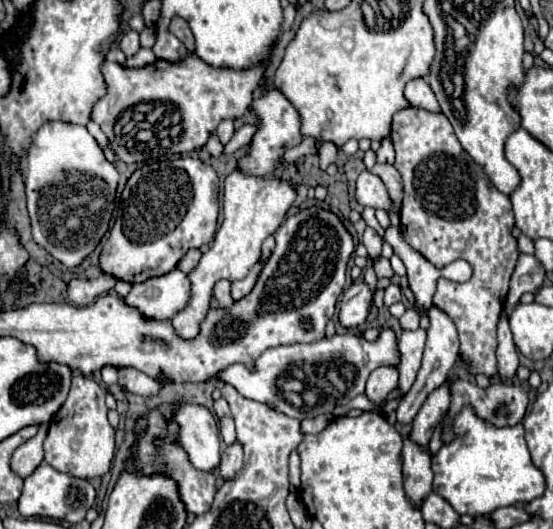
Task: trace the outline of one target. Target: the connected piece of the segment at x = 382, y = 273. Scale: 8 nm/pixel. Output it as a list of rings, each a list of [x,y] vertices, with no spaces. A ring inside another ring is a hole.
[[[379,257],[379,261],[375,263],[375,273],[377,273],[377,277],[389,277],[389,279],[395,275],[389,259],[385,259],[385,257]]]

